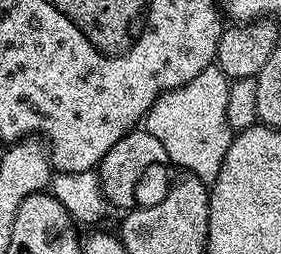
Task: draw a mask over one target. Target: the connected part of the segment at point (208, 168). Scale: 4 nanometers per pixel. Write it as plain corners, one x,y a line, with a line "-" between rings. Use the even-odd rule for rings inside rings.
212,65
207,67
193,81
189,81
176,91
167,91
159,96
159,100
151,106
151,110
145,116
145,129
161,141
161,146
165,148
168,160
179,167
184,167
187,171
192,171
196,180
214,181
217,173
221,169
221,163
225,161
225,153
229,153
229,145
233,138
233,132
227,120
227,110
229,109
229,89
231,83
227,74
218,67

